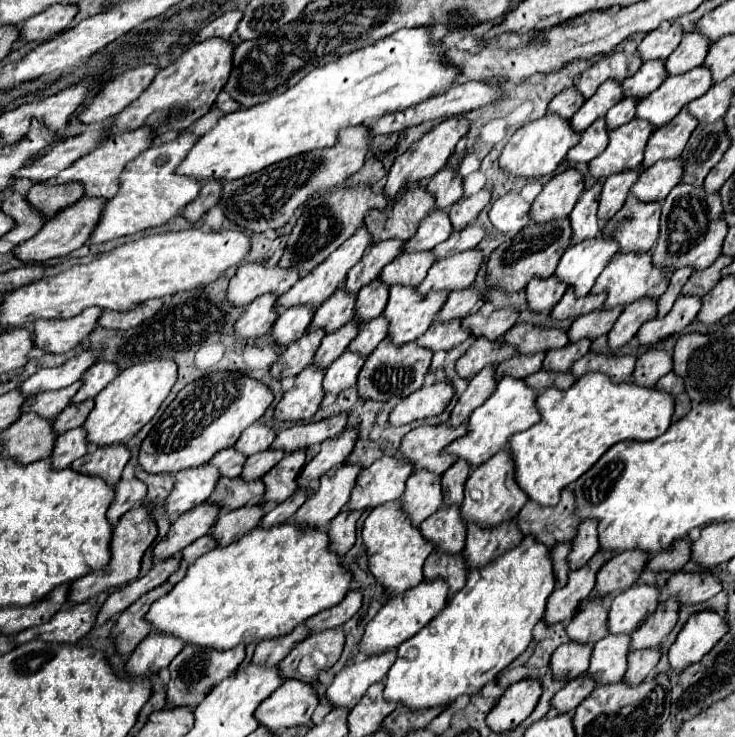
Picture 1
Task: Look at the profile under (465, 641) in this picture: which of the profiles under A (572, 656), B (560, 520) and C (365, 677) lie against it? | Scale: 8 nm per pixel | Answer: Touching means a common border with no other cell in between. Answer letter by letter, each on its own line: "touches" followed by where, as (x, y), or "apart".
A: apart
B: touches (538, 540)
C: touches (392, 664)

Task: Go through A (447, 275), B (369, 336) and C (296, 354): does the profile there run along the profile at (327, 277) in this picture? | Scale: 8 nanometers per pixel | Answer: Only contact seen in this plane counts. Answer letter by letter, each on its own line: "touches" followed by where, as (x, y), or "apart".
A: apart
B: apart
C: apart

